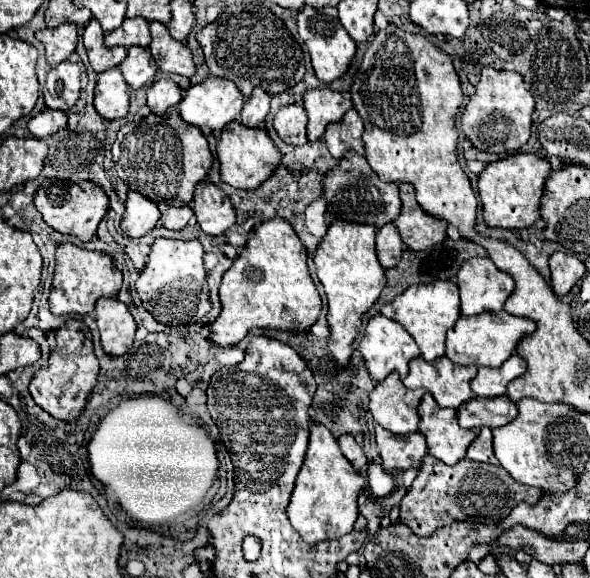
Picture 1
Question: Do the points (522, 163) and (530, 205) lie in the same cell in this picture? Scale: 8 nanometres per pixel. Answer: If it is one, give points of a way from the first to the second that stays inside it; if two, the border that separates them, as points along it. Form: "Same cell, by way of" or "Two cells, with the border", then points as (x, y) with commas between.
Same cell, by way of (527, 174)

